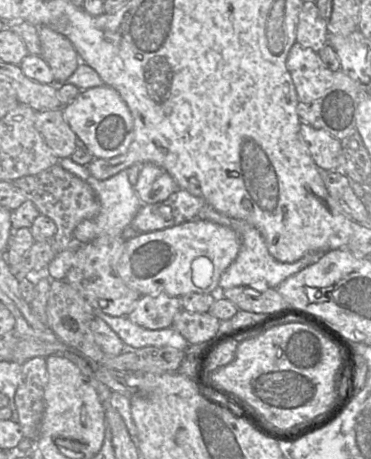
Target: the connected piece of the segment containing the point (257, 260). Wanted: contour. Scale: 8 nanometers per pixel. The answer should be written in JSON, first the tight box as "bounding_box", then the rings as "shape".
{"bounding_box":[196,206,323,289],"shape":[[[205,206],[196,219],[204,219],[232,228],[240,237],[240,249],[234,261],[222,273],[219,279],[219,288],[227,289],[236,286],[277,286],[289,276],[299,272],[303,268],[317,262],[323,253],[308,253],[293,263],[277,261],[268,251],[262,234],[248,222],[224,215],[210,206]]]}

